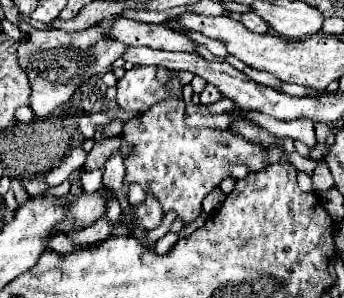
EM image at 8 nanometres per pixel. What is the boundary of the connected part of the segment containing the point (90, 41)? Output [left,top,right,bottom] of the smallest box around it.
[18,16,126,118]

